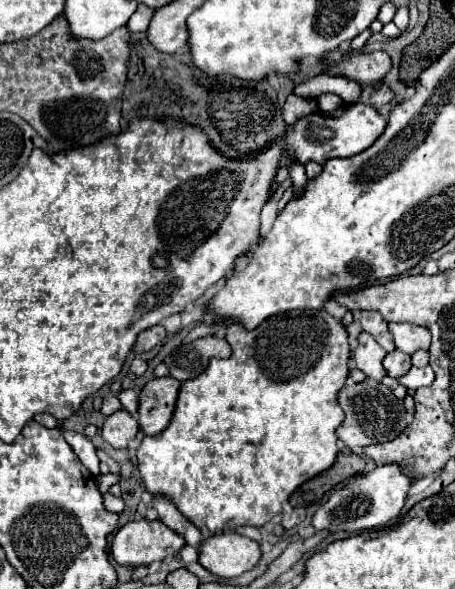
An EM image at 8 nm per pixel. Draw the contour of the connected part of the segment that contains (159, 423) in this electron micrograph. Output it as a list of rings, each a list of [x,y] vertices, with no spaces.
[[[174,377],[152,379],[144,385],[140,393],[140,407],[138,407],[138,421],[140,429],[146,435],[158,435],[162,429],[168,427],[176,397],[180,391],[180,381]]]

